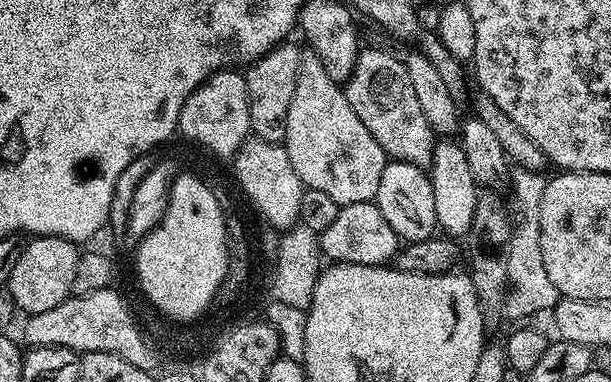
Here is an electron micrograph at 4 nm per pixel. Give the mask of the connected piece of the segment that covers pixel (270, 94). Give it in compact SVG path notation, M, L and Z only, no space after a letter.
M283 41L245 68L250 102L250 129L257 138L269 143L282 143L285 140L288 105L292 105L292 93L296 93L296 77L300 73L303 54L303 48L298 48L294 41Z

